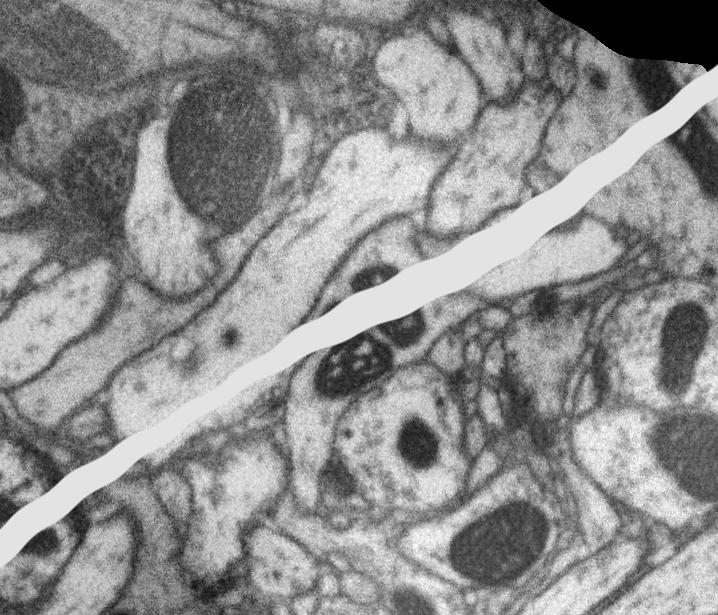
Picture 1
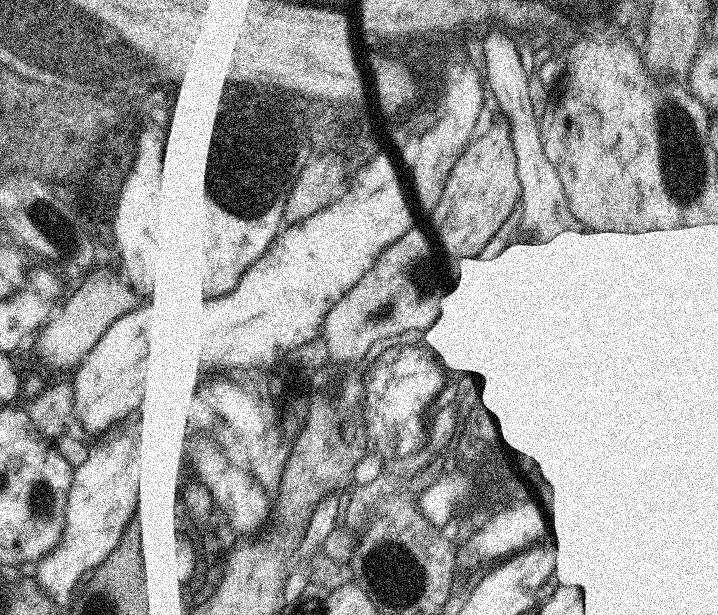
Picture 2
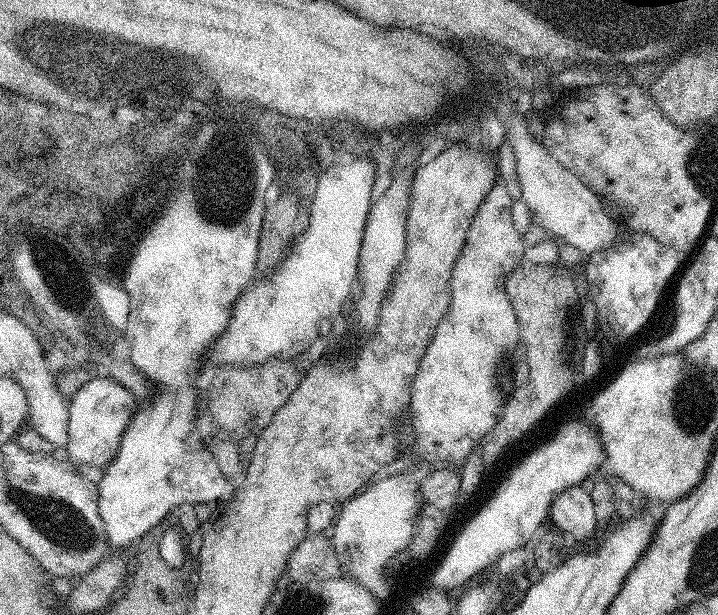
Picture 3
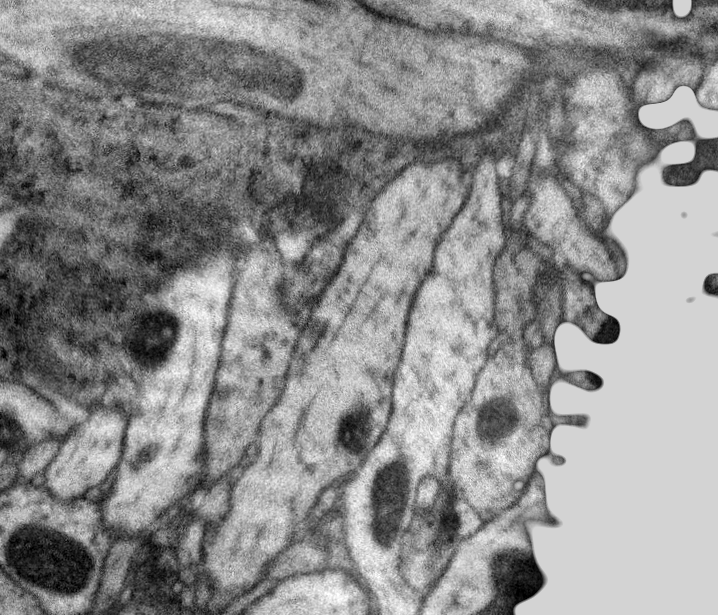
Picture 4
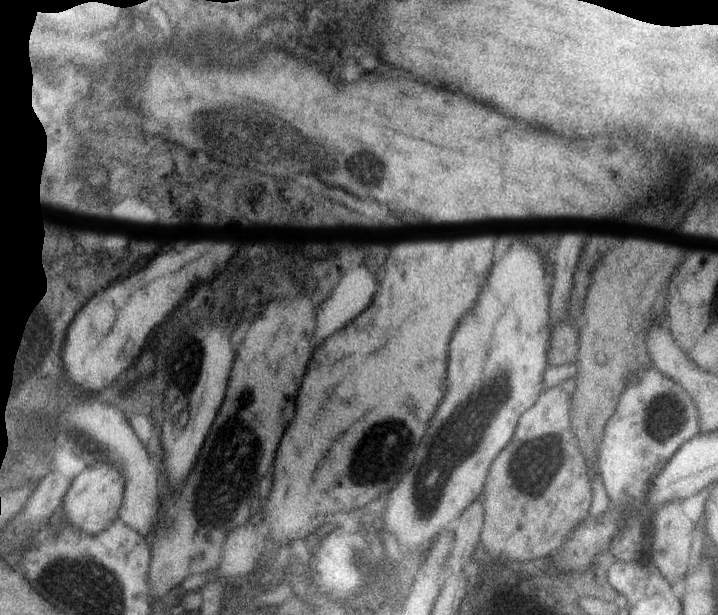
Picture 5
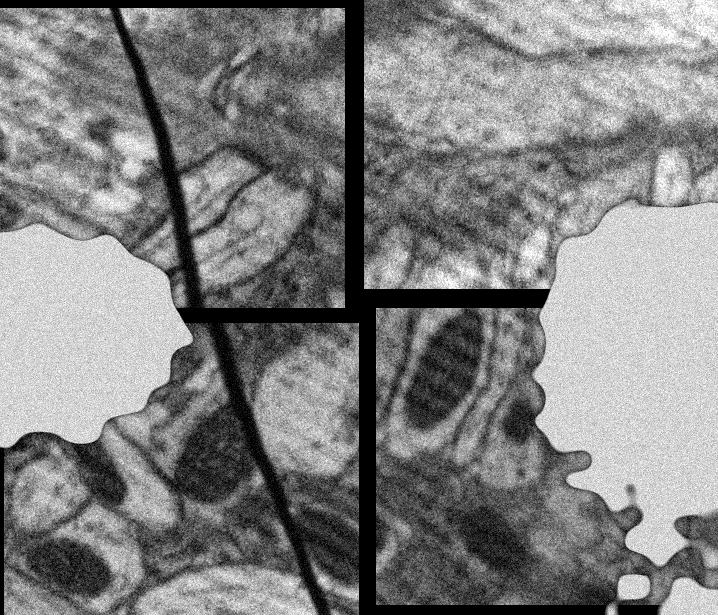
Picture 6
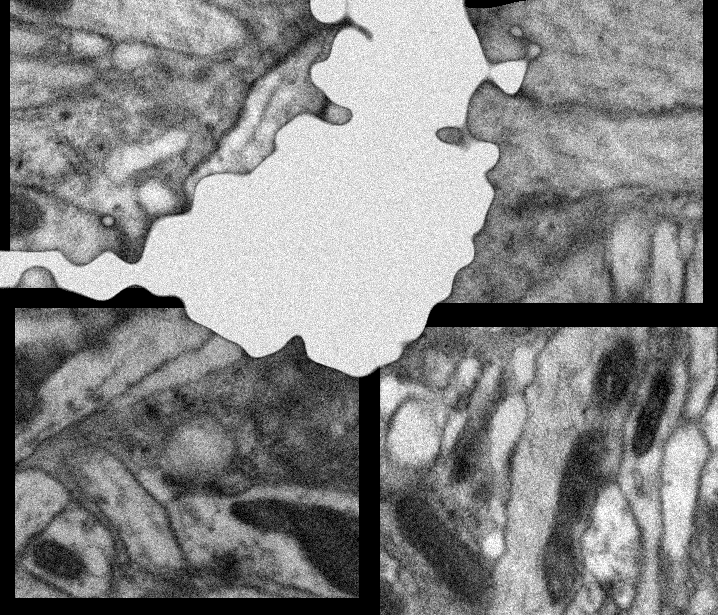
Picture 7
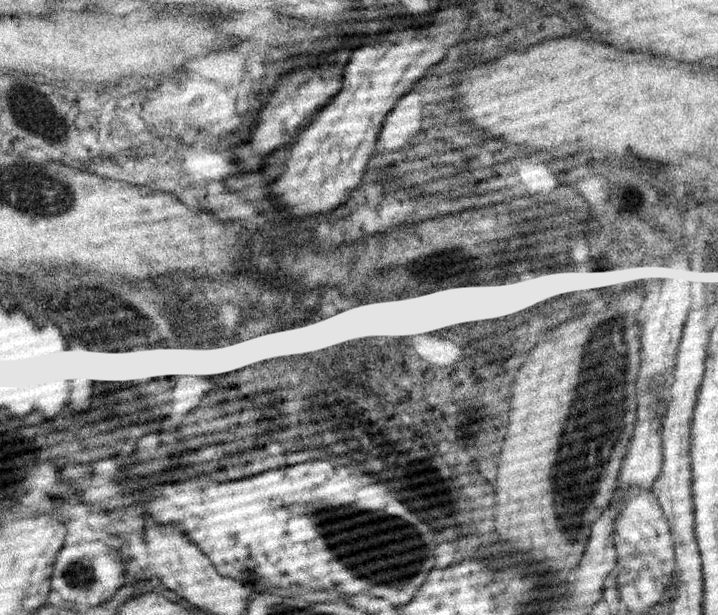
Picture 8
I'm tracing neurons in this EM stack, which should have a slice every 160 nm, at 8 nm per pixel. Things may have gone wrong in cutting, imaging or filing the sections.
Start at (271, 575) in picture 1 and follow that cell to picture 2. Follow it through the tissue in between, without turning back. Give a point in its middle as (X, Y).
(101, 498)

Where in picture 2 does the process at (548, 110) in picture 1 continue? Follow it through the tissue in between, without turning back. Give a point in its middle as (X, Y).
(484, 186)

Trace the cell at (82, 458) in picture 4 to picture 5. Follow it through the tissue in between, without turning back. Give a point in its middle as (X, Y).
(93, 501)

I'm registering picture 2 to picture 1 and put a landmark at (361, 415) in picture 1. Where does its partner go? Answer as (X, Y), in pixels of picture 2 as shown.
(375, 369)

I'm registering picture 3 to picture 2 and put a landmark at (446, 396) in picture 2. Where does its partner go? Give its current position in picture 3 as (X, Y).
(463, 433)

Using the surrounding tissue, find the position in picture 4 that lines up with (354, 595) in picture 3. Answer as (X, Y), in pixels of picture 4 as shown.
(353, 579)

